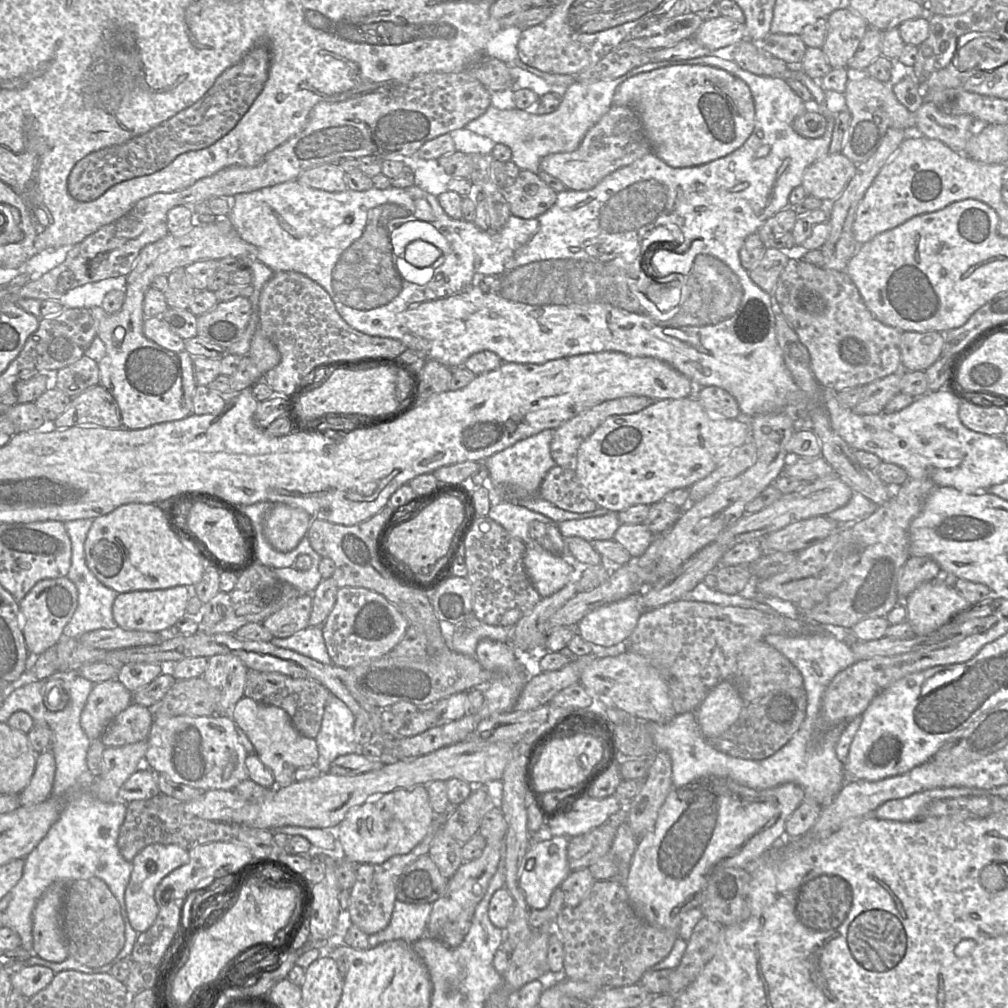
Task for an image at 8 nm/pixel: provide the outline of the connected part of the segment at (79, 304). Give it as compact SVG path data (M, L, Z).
M118 276L88 283L68 291L59 299L59 302L63 310L101 307L104 297L110 291L124 291L126 295L126 280L127 276Z

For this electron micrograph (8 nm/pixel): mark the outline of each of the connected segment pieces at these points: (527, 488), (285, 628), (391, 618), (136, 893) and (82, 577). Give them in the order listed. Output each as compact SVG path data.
M555 429L543 430L494 453L484 460L489 471L490 484L496 489L502 501L516 502L530 499L532 495L539 494L539 487L543 479L549 470L556 465L550 449L554 434Z
M301 594L268 616L262 624L274 637L287 638L309 626L311 611L312 594Z
M341 587L322 632L332 664L351 669L388 654L409 625L406 617L383 595L363 587Z
M151 844L142 849L132 860L133 870L125 891L125 905L129 922L138 933L147 931L159 912L155 890L161 880L189 861L189 849L174 844Z
M85 518L63 522L72 544L71 566L67 577L75 584L78 591L77 608L63 629L63 636L65 637L78 638L83 633L93 630L117 627L112 614L112 606L118 593L99 581L88 568L85 560L84 544L93 520L91 518Z

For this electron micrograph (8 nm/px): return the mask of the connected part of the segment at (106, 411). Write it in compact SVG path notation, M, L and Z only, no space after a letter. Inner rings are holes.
M98 384L72 398L67 409L54 420L54 424L57 429L84 424L117 429L122 426L122 421L116 400L106 388Z

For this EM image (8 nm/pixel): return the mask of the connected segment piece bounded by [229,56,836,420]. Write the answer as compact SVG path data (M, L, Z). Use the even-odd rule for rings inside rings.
M716 56L687 59L676 65L708 65L721 68L740 78L748 85L754 100L755 125L751 135L742 146L732 153L706 164L684 168L673 168L653 152L650 152L630 165L610 173L592 189L584 191L566 189L557 193L554 205L540 216L524 219L511 214L505 226L496 232L489 229L480 230L474 222L449 217L439 204L437 197L416 185L406 188L391 186L383 190L372 187L366 191L347 189L342 192L327 192L303 185L298 180L292 180L256 191L240 193L231 198L229 220L237 234L254 247L255 259L249 266L252 273L251 284L253 289L260 291L261 294L263 286L274 272L294 271L304 274L329 293L340 316L353 328L373 336L399 339L408 348L422 352L427 359L437 360L452 369L463 365L470 355L482 350L495 352L503 362L526 364L542 364L574 355L614 351L629 356L659 359L687 376L696 387L717 386L725 389L736 399L740 416L750 419L758 414L780 410L786 411L794 420L799 416L809 416L812 403L807 394L795 383L785 365L783 352L777 342L772 296L752 281L749 272L741 265L739 253L747 236L757 233L767 219L789 207L789 195L794 188L802 184L803 174L807 167L829 154L836 115L832 115L824 105L825 91L821 88L819 80L810 78L800 67L795 67L796 79L813 96L813 104L810 104L810 110L818 111L827 120L826 130L819 138L805 138L793 130L792 122L797 116L808 110L809 106L791 89L784 79L753 74L740 68L732 59L723 59ZM414 240L423 240L433 244L441 250L441 256L427 267L419 268L410 264L404 258L404 251L406 246ZM660 248L674 249L674 252L677 253L677 273L684 277L682 295L680 279L672 279L674 281L670 283L669 281L654 281L647 277L642 270L642 260L645 261L644 265L648 269L647 257L649 253L652 250L652 252L656 252Z

